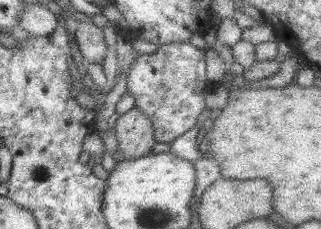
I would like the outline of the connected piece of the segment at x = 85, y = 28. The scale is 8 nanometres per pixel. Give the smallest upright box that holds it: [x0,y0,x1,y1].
[72,20,106,64]

